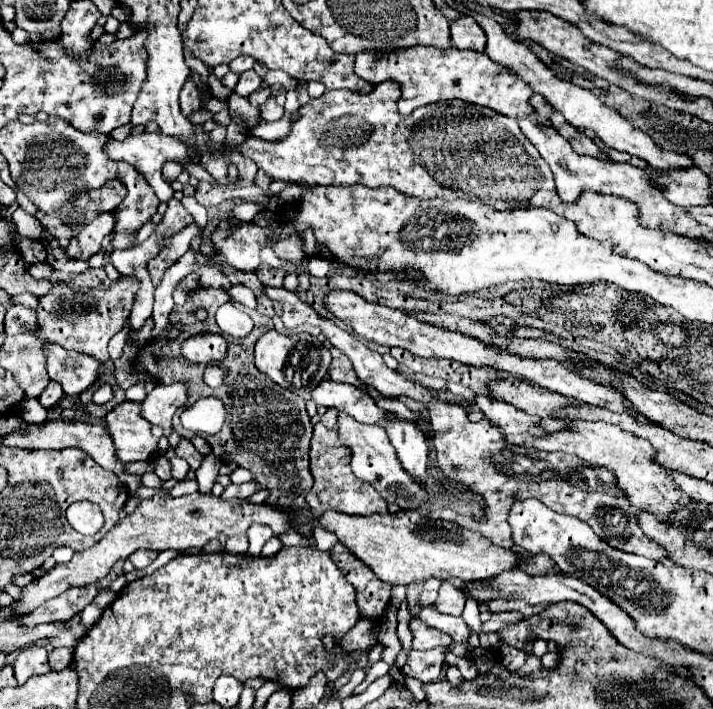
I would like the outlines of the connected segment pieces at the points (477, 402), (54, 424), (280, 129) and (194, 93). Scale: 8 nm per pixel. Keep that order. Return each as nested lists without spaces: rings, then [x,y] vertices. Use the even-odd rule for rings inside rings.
[[[438,391],[438,401],[460,405],[460,407],[470,409],[470,411],[482,411],[484,417],[490,421],[490,425],[500,429],[504,437],[524,435],[524,433],[534,435],[534,437],[546,437],[548,435],[548,431],[544,431],[540,427],[538,415],[526,415],[518,407],[514,407],[506,401],[490,399],[488,395],[474,395],[474,399],[466,399],[466,397],[454,395],[450,391]]]
[[[46,419],[42,425],[30,423],[28,431],[14,431],[2,437],[2,444],[10,447],[20,447],[20,449],[66,449],[66,447],[78,447],[86,451],[94,461],[98,461],[102,467],[116,471],[116,475],[122,479],[122,483],[128,487],[130,493],[134,493],[140,487],[140,477],[138,475],[126,475],[122,473],[122,463],[116,461],[114,455],[114,445],[110,435],[104,431],[102,425],[90,425],[82,421],[64,421],[64,419]]]
[[[282,117],[278,121],[260,121],[252,131],[248,131],[250,137],[256,139],[264,139],[264,141],[280,141],[284,137],[288,137],[290,133],[290,117]]]
[[[188,79],[180,91],[180,109],[184,115],[190,115],[192,111],[196,111],[198,105],[198,89],[194,85],[192,79]]]

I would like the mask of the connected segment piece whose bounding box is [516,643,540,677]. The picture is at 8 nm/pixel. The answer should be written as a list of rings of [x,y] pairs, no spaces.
[[[528,643],[528,645],[524,647],[524,651],[528,653],[528,659],[526,659],[524,667],[522,667],[522,669],[520,669],[516,675],[522,675],[522,677],[530,677],[530,675],[536,675],[536,673],[540,671],[540,659],[532,655],[532,643]]]

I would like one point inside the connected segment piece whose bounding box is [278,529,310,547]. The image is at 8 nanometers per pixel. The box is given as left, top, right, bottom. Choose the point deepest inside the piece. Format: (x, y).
(288, 537)

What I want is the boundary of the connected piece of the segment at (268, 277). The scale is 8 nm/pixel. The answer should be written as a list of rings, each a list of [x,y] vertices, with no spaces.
[[[259,265],[256,269],[256,275],[260,279],[261,283],[270,287],[282,287],[282,279],[284,279],[284,271],[282,269],[274,269],[274,267],[268,267],[268,265]]]

